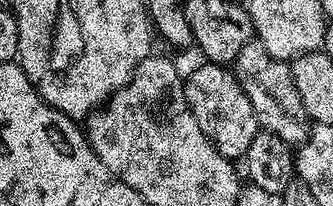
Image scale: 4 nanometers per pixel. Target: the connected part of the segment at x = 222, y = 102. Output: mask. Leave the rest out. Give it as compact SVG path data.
M221 64L197 66L189 75L184 75L181 90L186 109L193 117L201 135L217 158L230 164L240 163L251 148L253 137L259 125L253 115L251 104L243 98L239 88L233 83L228 69Z

